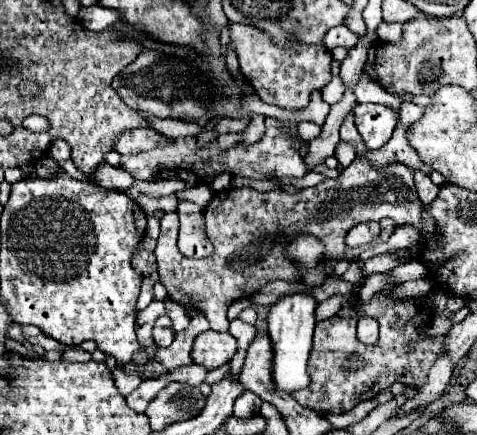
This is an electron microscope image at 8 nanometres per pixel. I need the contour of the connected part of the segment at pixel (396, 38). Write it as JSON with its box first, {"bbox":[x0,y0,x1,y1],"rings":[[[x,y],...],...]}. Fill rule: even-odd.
{"bbox":[377,24,403,44],"rings":[[[381,24],[377,28],[377,34],[379,34],[379,40],[385,40],[385,42],[391,42],[391,44],[397,44],[401,42],[401,36],[403,36],[403,24]]]}

